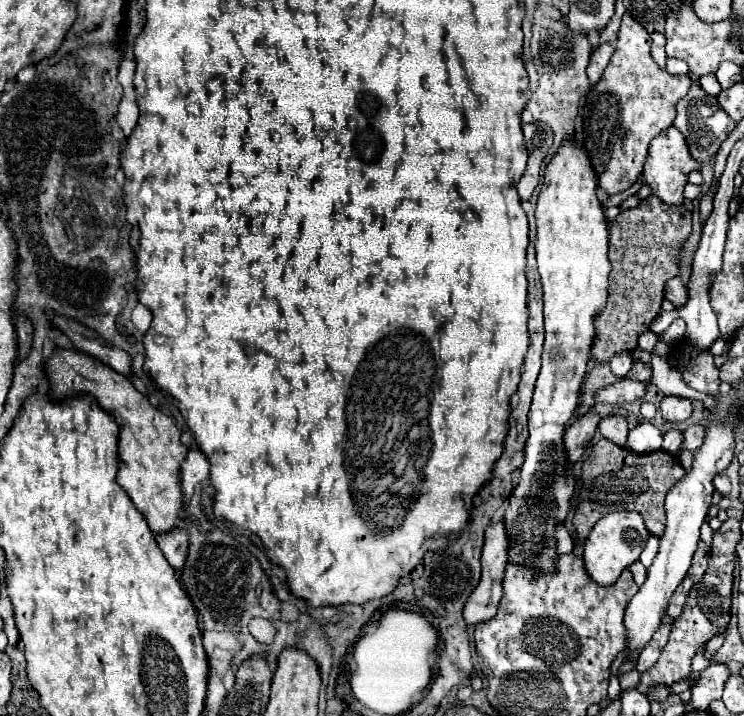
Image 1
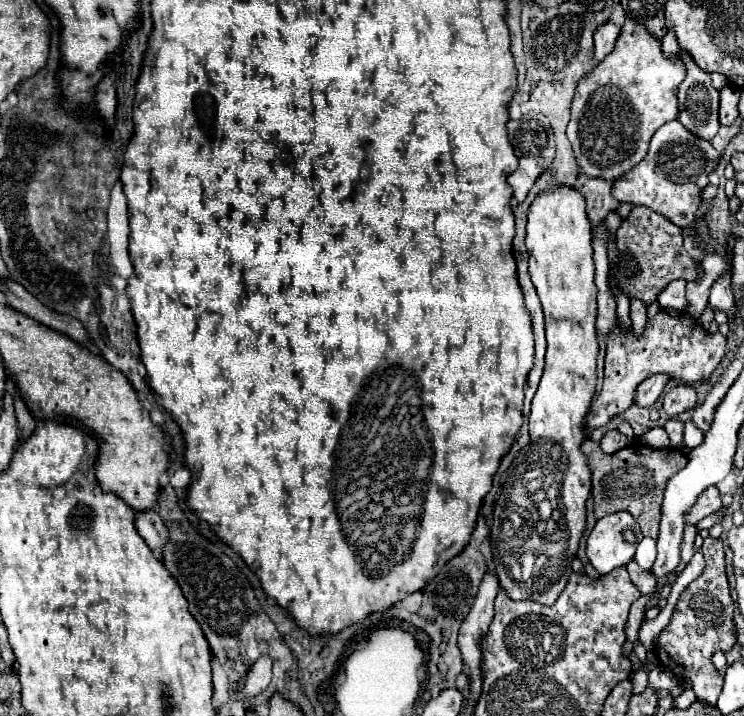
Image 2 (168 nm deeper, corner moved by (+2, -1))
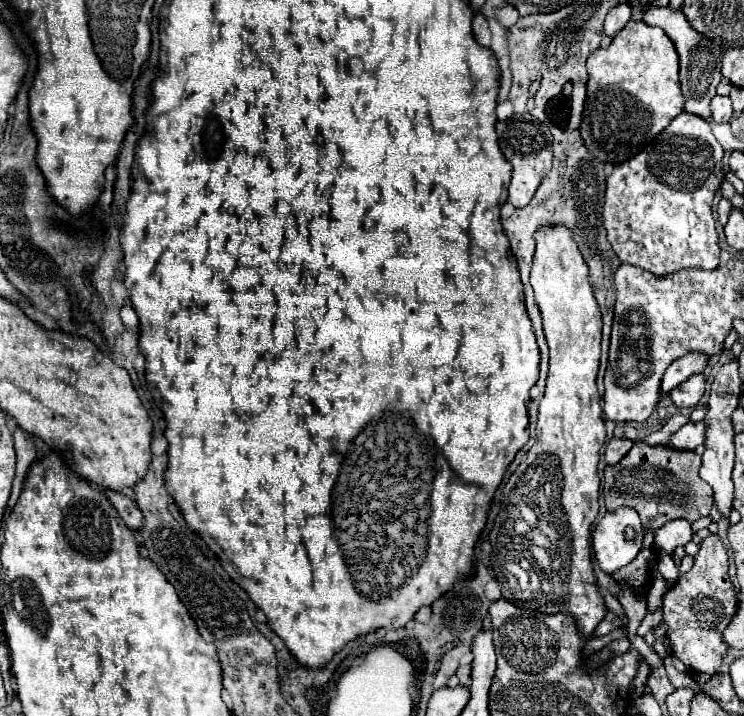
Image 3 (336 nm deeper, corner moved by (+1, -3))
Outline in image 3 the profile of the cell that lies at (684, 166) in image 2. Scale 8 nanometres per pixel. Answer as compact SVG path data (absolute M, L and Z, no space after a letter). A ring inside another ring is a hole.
M681 112L649 146L645 146L641 154L615 166L607 178L603 220L609 242L619 260L651 274L673 274L681 268L717 268L719 246L711 202L719 184L725 180L721 160L723 148L711 134L709 124L703 118Z

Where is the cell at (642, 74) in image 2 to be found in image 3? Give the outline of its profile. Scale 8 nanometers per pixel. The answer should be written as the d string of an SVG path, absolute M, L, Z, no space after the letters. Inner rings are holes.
M629 20L605 50L587 58L587 72L587 98L579 132L585 148L599 162L623 164L683 112L677 50L661 28Z

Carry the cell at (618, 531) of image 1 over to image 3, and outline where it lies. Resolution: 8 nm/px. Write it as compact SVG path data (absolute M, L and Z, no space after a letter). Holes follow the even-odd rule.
M619 508L607 512L593 530L593 554L599 568L607 574L615 574L627 566L641 550L645 530L633 508Z

